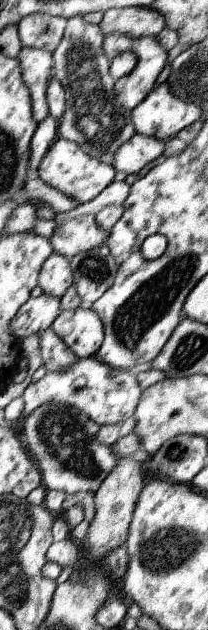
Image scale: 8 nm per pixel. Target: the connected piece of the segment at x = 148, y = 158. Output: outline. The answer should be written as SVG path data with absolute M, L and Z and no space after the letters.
M136 133L117 149L113 166L127 175L144 173L162 158L164 145L166 142L157 137Z

